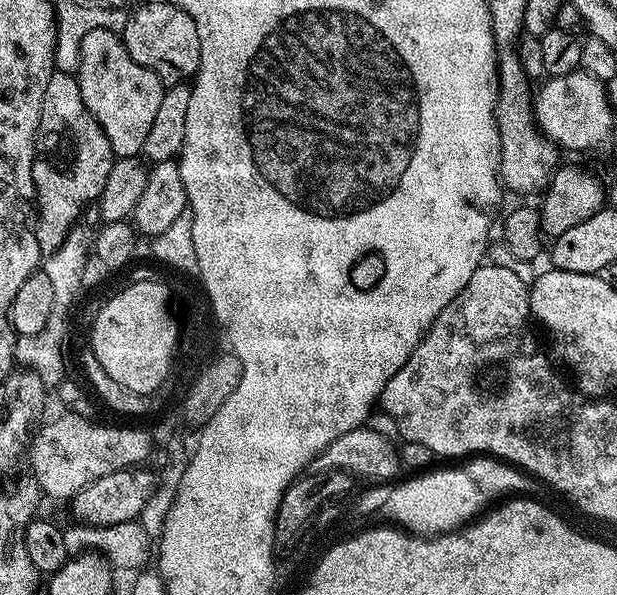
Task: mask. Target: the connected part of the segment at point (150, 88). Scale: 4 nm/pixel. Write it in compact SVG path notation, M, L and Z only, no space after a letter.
M92 30L83 38L75 77L83 104L87 104L103 128L114 155L117 158L137 158L166 92L161 78L143 68L143 64L131 60L131 52L127 52L122 35L115 30Z

